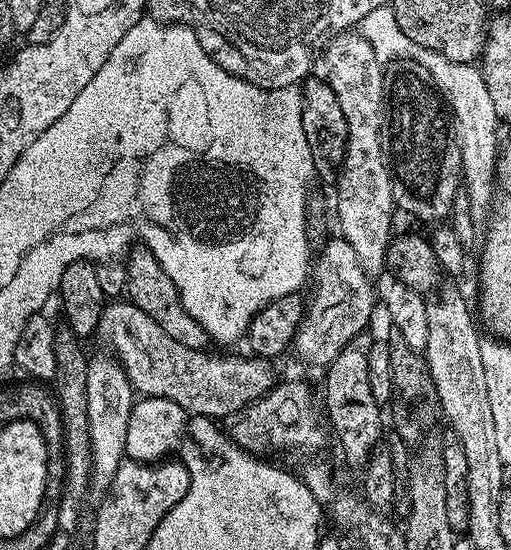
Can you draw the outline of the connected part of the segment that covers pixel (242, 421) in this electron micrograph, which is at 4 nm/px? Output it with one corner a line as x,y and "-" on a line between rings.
278,382
264,398
247,404
241,411
227,419
228,434
234,443
257,457
264,451
302,451
309,455
312,451
321,451
327,439
327,423
322,408
313,400
313,391
305,383

